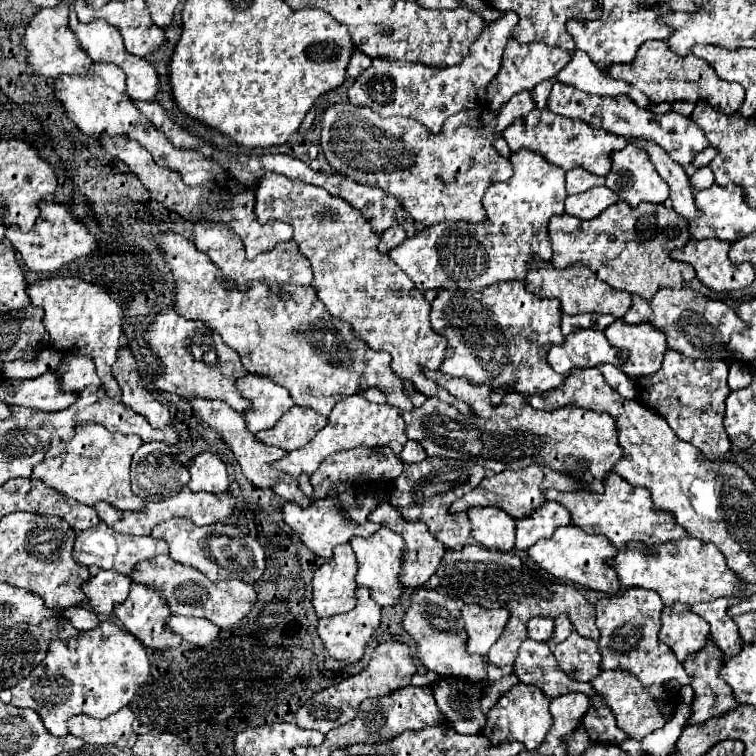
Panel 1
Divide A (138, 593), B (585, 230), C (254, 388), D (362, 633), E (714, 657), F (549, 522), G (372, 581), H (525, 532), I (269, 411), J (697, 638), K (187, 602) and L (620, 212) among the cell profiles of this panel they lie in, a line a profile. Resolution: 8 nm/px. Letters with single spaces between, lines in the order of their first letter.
A
B L
C I
D
E
F H
G
J
K

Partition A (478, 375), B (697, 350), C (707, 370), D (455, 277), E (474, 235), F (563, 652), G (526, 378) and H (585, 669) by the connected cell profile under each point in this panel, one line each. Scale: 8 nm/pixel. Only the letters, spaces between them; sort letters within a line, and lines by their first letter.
A G
B
C
D E
F H

